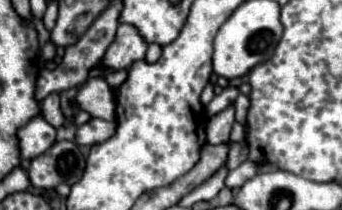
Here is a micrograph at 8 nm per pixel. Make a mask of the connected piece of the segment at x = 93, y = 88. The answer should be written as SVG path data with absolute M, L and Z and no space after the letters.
M96 76L80 86L76 94L76 108L88 112L92 118L114 120L114 98L108 82Z

